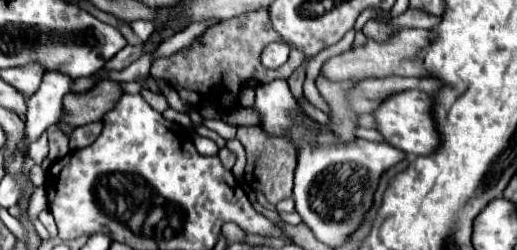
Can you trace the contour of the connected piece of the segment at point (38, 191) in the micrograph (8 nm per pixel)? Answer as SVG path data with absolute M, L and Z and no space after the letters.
M37 187L34 190L34 197L30 201L30 219L36 217L40 211L48 208L47 193L44 187Z

